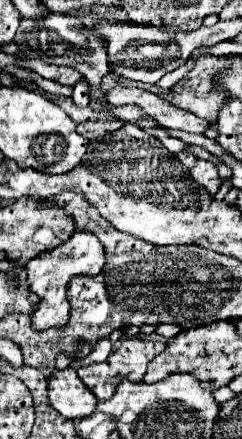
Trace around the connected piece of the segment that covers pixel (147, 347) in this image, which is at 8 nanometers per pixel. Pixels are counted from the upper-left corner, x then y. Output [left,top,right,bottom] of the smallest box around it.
[78,337,166,401]

